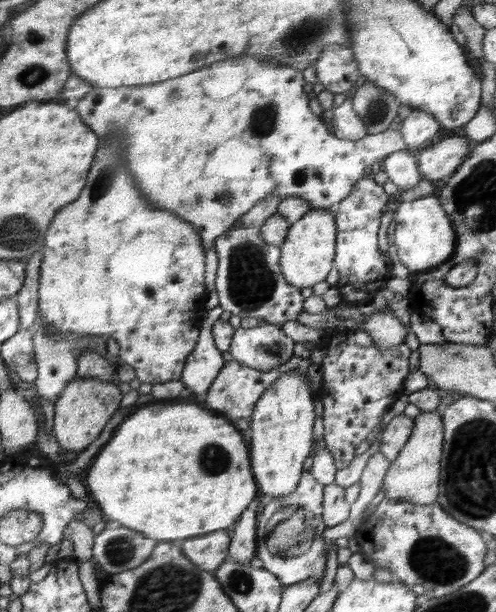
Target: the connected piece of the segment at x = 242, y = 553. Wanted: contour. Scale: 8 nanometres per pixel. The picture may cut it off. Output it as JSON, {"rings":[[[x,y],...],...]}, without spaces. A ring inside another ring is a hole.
{"rings":[[[253,499],[235,524],[228,548],[229,559],[236,563],[244,563],[256,556],[256,522],[259,500]]]}

